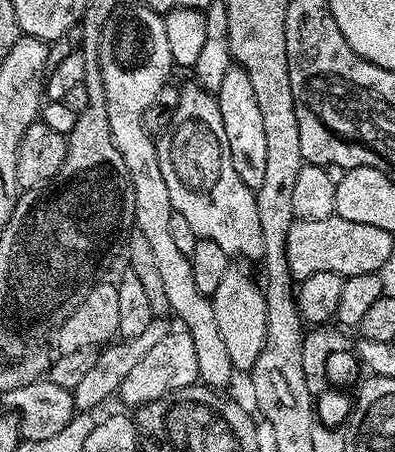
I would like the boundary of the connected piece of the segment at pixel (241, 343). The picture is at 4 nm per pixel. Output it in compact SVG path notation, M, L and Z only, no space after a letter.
M231 266L220 281L220 286L216 286L212 299L220 338L224 338L228 358L232 358L232 366L239 373L249 373L256 358L260 358L260 350L264 350L264 338L268 330L265 291L260 287L259 281L257 284L248 273L241 272L238 266Z

